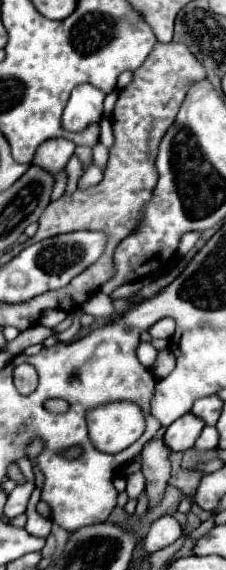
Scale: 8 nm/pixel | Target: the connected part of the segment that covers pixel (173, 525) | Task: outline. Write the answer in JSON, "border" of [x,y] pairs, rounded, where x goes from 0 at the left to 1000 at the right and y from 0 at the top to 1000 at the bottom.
{"border":[[[721,905],[668,923],[668,930],[642,944],[642,965],[659,972],[695,968],[695,965],[765,954],[801,937],[810,937],[810,926],[801,926],[792,912],[774,912],[765,905]]]}

